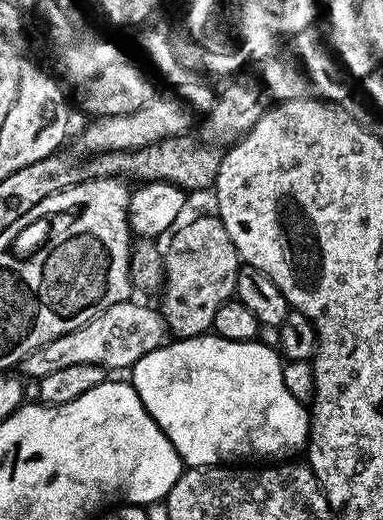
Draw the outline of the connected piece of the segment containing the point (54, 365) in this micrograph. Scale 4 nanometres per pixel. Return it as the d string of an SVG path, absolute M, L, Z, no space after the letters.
M137 300L121 301L98 313L76 331L68 331L68 335L60 335L60 339L52 339L52 343L44 343L36 347L20 363L21 376L31 377L37 383L44 375L53 375L55 371L64 371L64 367L77 365L101 365L107 371L113 369L129 370L148 351L156 351L167 340L166 321L157 308L149 309L146 305L137 305Z

